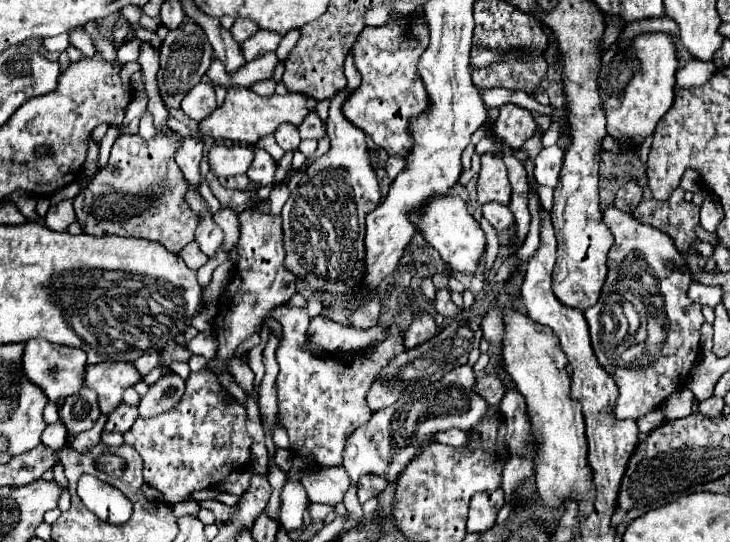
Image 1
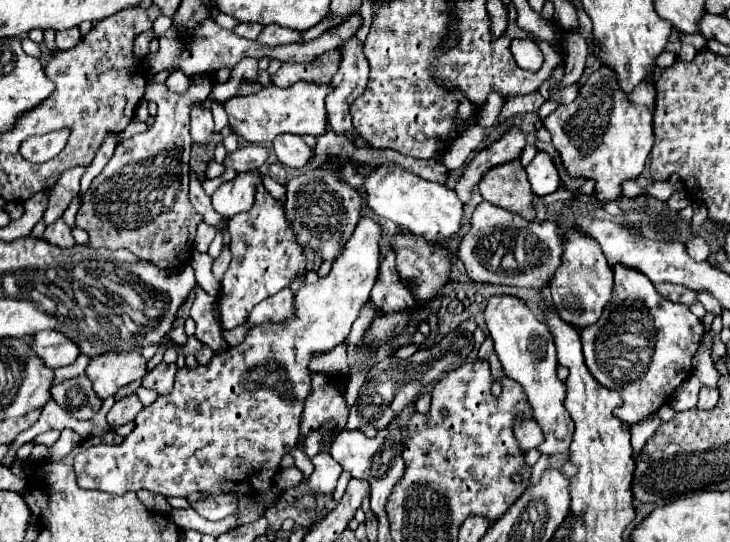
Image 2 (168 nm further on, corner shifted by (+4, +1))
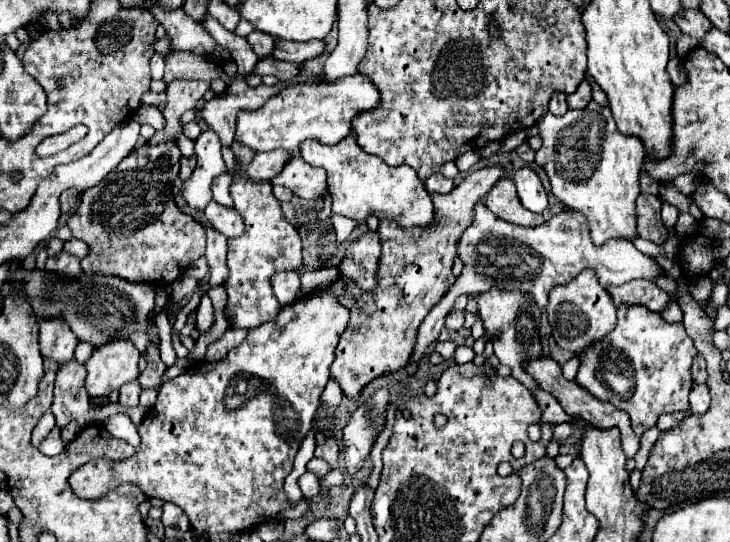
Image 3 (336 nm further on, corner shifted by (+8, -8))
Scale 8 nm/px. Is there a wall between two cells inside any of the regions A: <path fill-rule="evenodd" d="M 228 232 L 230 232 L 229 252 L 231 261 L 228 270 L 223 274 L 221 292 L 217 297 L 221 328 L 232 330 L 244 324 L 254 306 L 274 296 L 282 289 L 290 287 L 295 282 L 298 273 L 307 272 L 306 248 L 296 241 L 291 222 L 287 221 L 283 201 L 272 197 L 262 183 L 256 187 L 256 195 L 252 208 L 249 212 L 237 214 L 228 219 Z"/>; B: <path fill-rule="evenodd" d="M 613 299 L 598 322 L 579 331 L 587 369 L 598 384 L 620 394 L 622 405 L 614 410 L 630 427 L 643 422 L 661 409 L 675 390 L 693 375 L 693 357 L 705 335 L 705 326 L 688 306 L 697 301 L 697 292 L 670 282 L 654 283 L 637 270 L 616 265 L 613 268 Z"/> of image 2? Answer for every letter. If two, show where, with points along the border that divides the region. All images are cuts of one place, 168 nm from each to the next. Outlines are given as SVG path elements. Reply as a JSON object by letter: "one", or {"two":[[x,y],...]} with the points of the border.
{"A":"one","B":{"two":[[655,285],[655,289],[667,300],[687,306]]}}

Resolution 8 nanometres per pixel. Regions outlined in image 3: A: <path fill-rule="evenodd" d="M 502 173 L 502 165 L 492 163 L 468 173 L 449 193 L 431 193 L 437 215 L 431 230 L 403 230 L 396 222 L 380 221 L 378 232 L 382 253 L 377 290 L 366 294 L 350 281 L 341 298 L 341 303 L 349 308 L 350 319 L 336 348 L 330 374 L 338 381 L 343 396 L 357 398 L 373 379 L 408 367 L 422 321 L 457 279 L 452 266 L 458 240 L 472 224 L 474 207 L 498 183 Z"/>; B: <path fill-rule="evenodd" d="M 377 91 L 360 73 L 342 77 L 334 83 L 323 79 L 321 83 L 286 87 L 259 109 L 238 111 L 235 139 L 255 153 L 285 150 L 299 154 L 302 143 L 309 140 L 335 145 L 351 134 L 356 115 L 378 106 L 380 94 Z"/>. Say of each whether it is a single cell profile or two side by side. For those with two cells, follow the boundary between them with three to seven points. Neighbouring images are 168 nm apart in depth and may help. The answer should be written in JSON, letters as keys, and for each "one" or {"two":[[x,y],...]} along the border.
{"A":"one","B":"one"}

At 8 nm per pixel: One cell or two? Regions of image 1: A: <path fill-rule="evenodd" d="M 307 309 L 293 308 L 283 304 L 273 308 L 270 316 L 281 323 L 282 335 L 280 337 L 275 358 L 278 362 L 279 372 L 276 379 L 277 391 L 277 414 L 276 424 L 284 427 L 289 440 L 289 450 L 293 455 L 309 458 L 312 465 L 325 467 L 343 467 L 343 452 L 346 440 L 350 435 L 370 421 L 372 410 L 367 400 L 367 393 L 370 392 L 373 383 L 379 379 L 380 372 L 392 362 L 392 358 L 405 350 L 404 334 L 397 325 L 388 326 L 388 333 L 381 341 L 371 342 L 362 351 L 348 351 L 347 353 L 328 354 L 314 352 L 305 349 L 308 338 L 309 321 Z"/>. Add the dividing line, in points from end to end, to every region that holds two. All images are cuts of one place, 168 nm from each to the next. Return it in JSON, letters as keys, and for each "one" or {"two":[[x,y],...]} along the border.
{"A":"one"}

